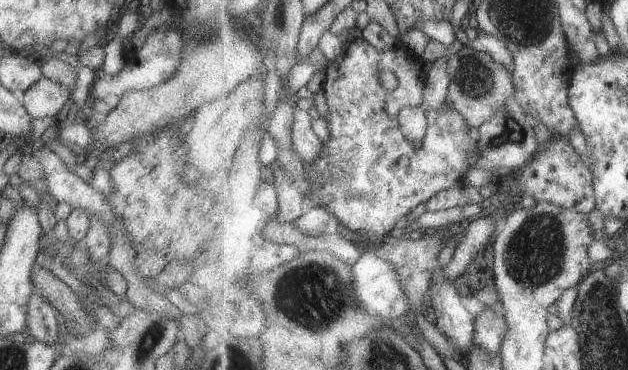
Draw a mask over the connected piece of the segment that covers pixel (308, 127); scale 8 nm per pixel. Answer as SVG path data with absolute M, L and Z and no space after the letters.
M298 109L296 113L298 113L294 125L296 149L306 159L306 163L314 163L320 159L325 141L314 131L314 118L310 116L308 110Z

